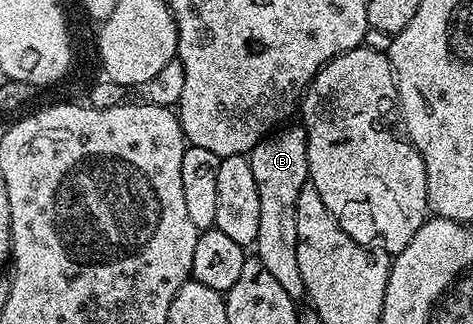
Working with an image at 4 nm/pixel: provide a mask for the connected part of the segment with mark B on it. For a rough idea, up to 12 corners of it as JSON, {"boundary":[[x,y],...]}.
{"boundary":[[303,126],[281,128],[248,154],[258,186],[254,255],[292,301],[298,193],[308,183]]}

